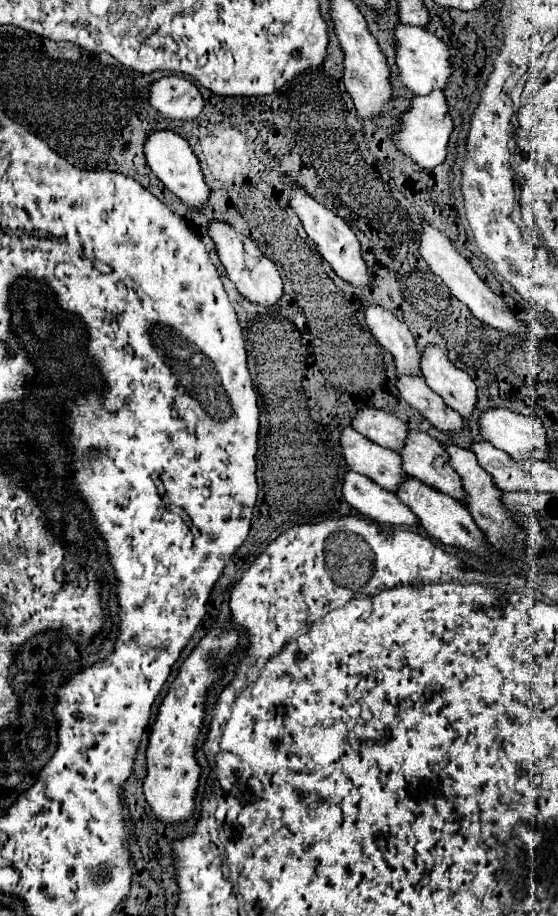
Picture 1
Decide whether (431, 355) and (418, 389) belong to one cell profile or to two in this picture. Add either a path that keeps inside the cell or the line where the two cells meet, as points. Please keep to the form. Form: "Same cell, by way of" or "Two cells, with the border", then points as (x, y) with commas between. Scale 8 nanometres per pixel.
Two cells, with the border (421, 375), (426, 379), (426, 384), (434, 392), (437, 392), (450, 408), (454, 408), (456, 412), (459, 412), (463, 419)

